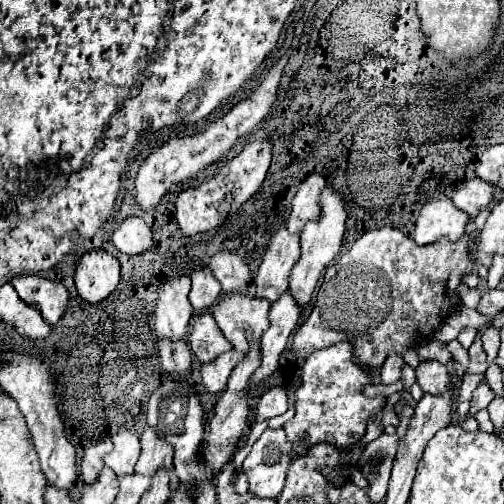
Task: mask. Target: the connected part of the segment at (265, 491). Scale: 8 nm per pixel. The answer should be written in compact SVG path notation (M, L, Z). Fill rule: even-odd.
M266 429L260 439L254 443L250 455L246 457L242 471L248 475L248 483L250 483L250 493L254 497L278 497L278 493L282 491L284 485L284 477L286 477L286 469L290 467L292 459L290 459L290 443L284 437L282 429Z

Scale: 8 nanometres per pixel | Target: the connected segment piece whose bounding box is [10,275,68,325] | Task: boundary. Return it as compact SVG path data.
M16 275L10 283L26 305L36 307L50 325L58 323L68 305L68 291L64 285L40 275Z

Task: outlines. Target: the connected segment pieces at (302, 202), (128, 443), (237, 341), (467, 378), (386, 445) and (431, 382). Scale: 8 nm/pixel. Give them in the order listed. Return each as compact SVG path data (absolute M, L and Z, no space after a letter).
M312 171L298 187L298 193L292 201L292 213L288 217L288 229L290 233L300 233L306 221L314 221L320 213L318 205L318 193L322 191L324 175L320 171Z
M120 431L112 437L114 449L104 455L104 463L114 469L114 473L118 477L130 475L134 473L134 465L138 461L138 453L140 453L140 439L134 431Z
M232 293L220 297L220 301L214 305L212 315L220 331L234 345L234 349L248 353L244 327L250 325L254 341L258 343L262 333L268 329L268 309L270 309L270 301L266 299L250 297L244 293Z
M464 375L462 377L462 385L458 389L458 403L466 401L472 397L472 393L476 391L476 387L484 381L484 375Z
M384 433L376 441L368 443L364 447L362 455L362 473L370 481L368 495L374 503L380 503L388 489L390 479L390 467L394 461L394 453L398 447L398 437Z
M420 361L416 367L416 381L426 393L434 395L446 391L450 375L446 373L446 365L438 361Z

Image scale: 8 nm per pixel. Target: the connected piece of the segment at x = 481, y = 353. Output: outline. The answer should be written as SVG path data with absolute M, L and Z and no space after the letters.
M479 337L472 343L472 347L470 347L468 351L470 351L470 353L468 354L469 354L471 362L486 361L486 353L482 347L482 341L479 339Z

